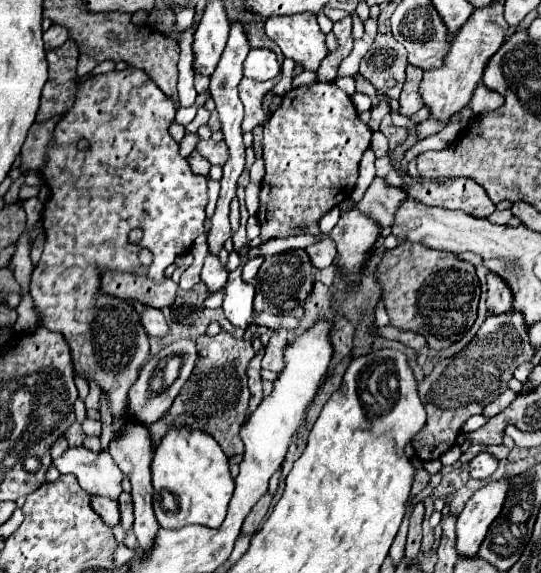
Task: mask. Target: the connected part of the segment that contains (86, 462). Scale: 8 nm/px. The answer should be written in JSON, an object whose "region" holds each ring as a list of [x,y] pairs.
{"region":[[[78,445],[54,459],[54,467],[62,475],[74,475],[78,485],[92,495],[118,499],[122,493],[122,471],[108,451],[92,453],[84,445]]]}

